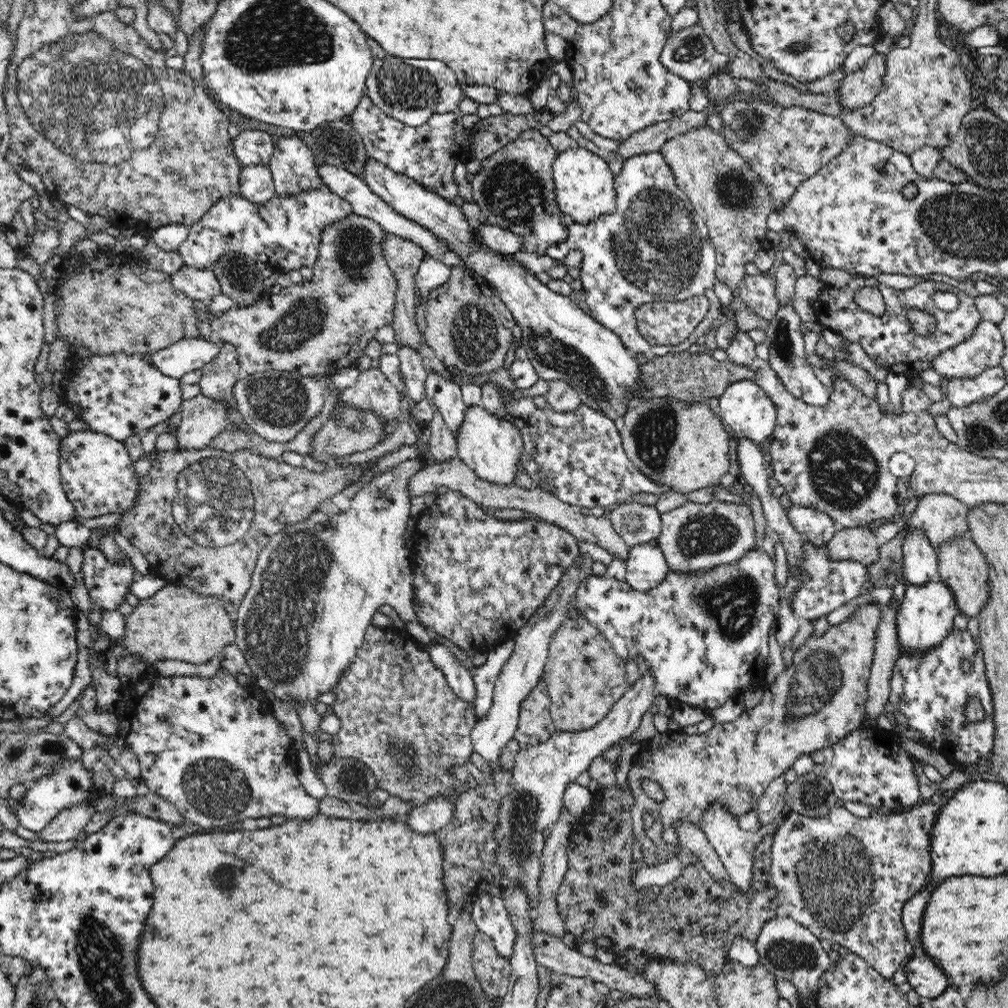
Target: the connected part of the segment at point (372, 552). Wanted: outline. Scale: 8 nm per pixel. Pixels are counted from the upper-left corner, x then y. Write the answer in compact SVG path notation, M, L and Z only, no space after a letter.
M418 458L401 462L397 467L390 470L390 472L378 474L369 482L362 484L358 492L355 492L351 497L350 506L347 511L340 512L337 515L314 512L306 520L295 522L294 525L285 525L285 528L273 534L269 538L268 544L258 552L250 590L247 590L237 610L235 618L235 643L244 653L252 675L256 676L256 687L261 693L266 691L274 693L276 699L284 701L284 703L290 705L294 710L297 708L295 706L297 703L310 703L312 706L318 704L321 694L331 692L338 685L339 679L345 674L348 666L356 660L356 654L358 654L358 650L360 650L364 642L366 628L371 626L372 616L378 612L378 608L383 604L392 606L405 624L407 622L414 622L420 625L419 620L417 620L418 615L413 609L413 603L411 602L411 594L413 592L413 551L406 548L404 533L406 522L411 516L411 496L407 491L407 482L423 468L424 462Z

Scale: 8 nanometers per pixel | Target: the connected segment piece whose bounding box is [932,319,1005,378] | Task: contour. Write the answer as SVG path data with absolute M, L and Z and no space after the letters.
M981 319L972 336L940 352L932 360L932 368L943 377L974 378L986 368L1000 365L1004 350L1001 331L993 322Z

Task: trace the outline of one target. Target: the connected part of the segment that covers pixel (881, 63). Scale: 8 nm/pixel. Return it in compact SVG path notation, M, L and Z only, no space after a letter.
M874 53L864 68L847 74L836 93L843 111L860 110L876 98L882 88L882 75L885 73L886 56Z

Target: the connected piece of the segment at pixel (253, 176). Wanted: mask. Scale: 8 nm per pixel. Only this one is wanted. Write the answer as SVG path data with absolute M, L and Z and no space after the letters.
M263 164L241 166L238 183L240 196L256 205L266 205L276 194L271 170Z

